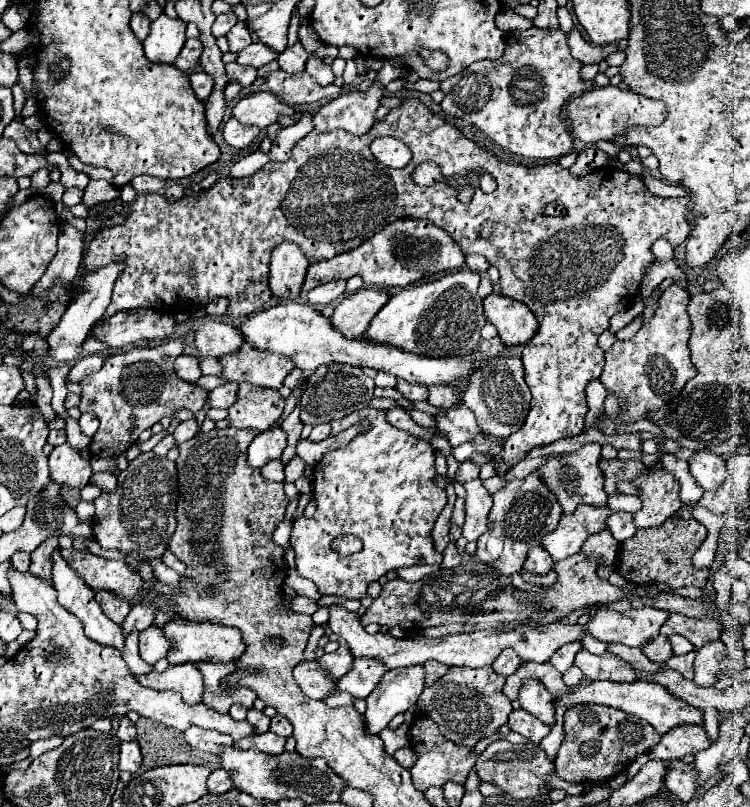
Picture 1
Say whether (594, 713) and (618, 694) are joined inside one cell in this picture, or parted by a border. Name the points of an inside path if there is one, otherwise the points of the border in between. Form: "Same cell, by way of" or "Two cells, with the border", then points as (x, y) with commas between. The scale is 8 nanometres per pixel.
Two cells, with the border (568, 707), (576, 706), (579, 703), (594, 703), (617, 708), (622, 712), (626, 712), (626, 714), (646, 720), (661, 735)

